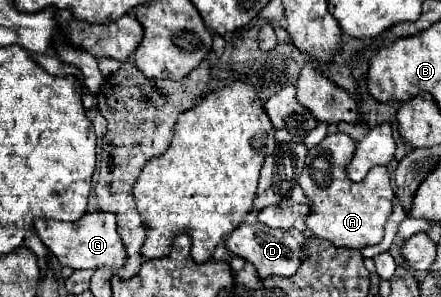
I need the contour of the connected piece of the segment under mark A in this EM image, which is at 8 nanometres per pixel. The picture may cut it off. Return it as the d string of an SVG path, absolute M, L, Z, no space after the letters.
M337 132L325 136L319 146L309 150L299 186L313 204L313 212L305 218L305 224L313 236L323 238L337 248L361 250L381 242L383 228L393 206L393 188L385 166L373 168L361 184L353 184L345 172L345 164L351 160L353 148L355 142L347 134Z

